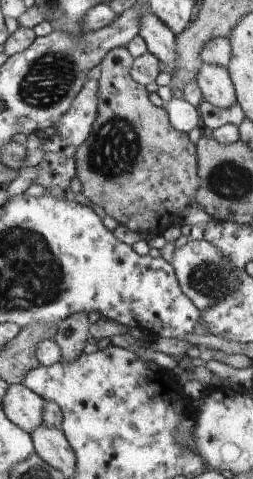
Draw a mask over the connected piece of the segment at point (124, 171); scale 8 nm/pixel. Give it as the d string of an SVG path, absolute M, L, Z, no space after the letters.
M115 47L101 63L97 73L97 119L92 135L77 149L76 176L80 179L80 191L98 208L103 208L107 217L119 225L136 232L144 241L164 234L171 227L178 227L180 212L158 212L158 210L180 210L186 206L200 207L196 193L200 187L197 176L196 145L186 133L177 132L169 122L167 110L156 108L148 100L144 85L132 78L134 57L126 47Z

